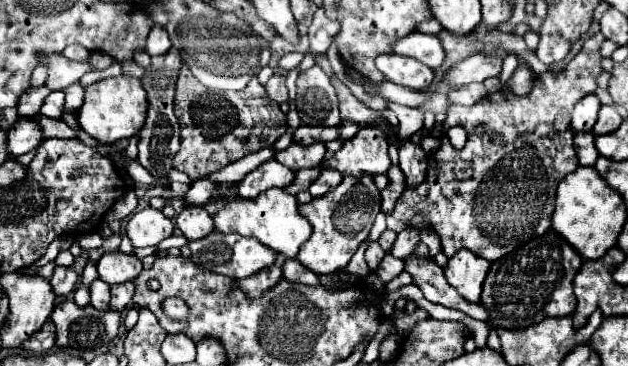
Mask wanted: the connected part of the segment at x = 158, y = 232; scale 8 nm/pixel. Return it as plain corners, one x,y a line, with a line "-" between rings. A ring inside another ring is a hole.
150,206
132,214
126,224
126,236
130,238
134,248
158,246
172,232
174,232
174,222
166,218
160,210
154,210

